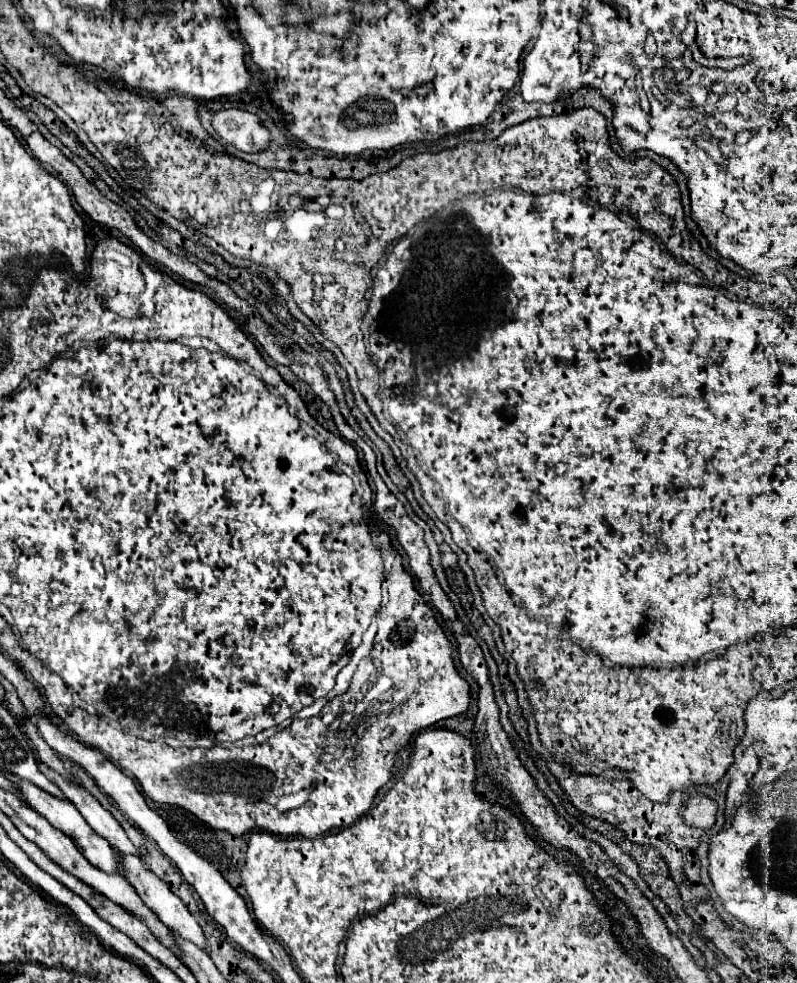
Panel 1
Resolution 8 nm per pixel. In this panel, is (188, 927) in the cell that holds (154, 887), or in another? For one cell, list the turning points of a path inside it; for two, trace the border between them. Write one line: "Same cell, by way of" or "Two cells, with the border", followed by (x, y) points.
Same cell, by way of (170, 910)

